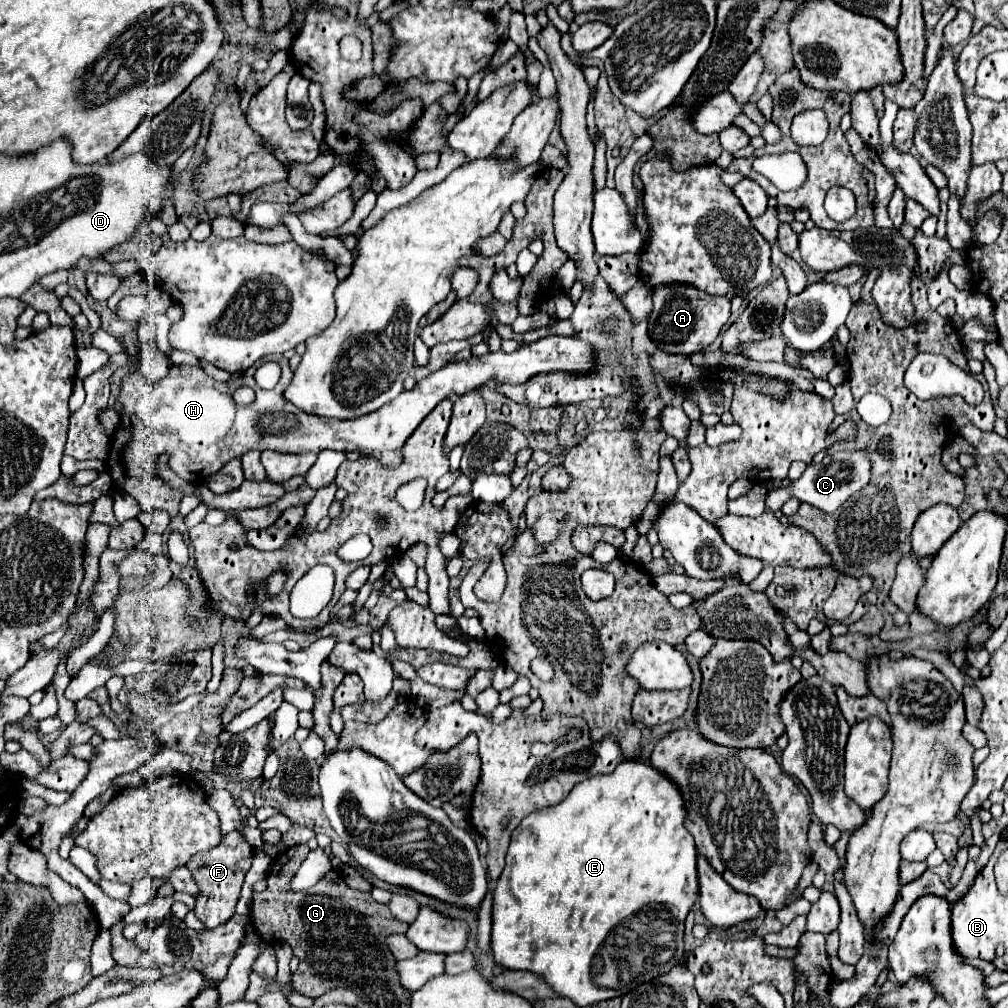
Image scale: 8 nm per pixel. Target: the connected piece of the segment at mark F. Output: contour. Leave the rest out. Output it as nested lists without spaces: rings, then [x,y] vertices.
[[[240,831],[228,833],[220,845],[216,845],[210,851],[196,853],[186,867],[190,869],[196,885],[200,887],[200,893],[196,895],[196,907],[194,913],[204,921],[208,929],[214,929],[216,925],[222,925],[234,915],[234,905],[240,897],[240,889],[244,883],[244,875],[250,869],[252,857],[256,849],[246,841],[246,837]]]

